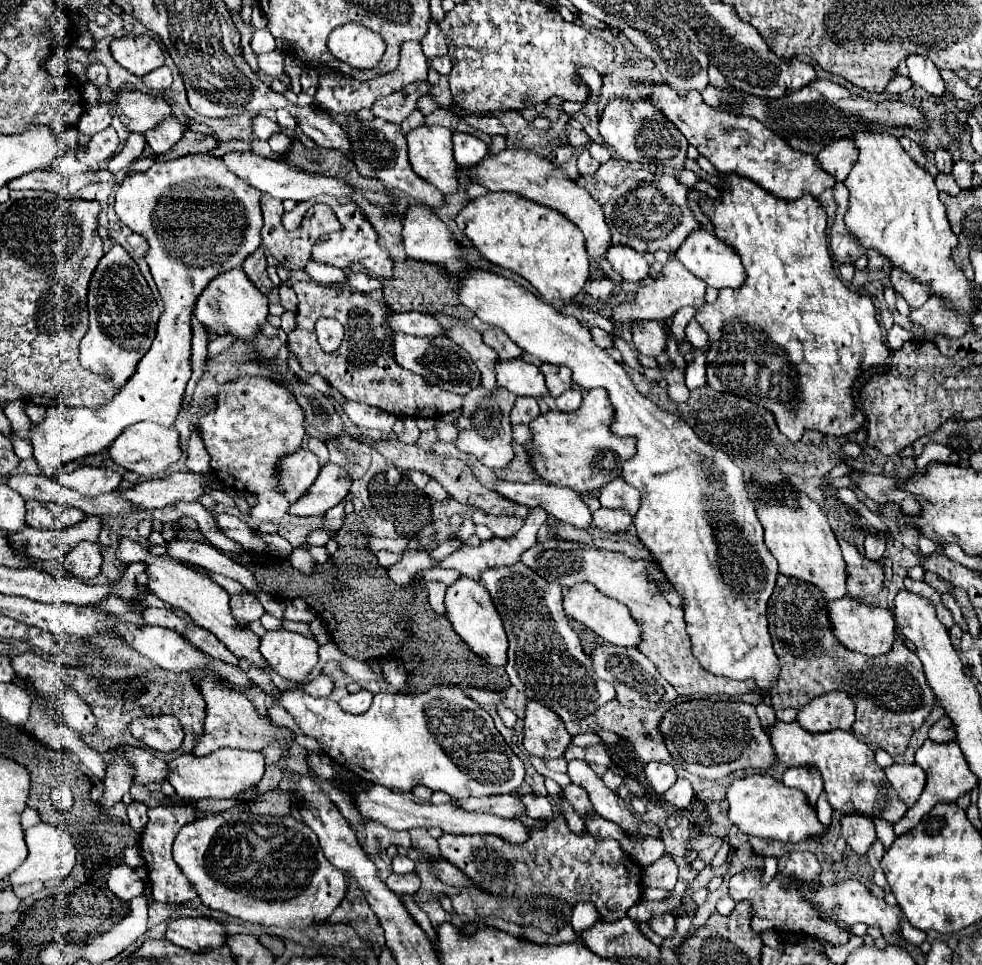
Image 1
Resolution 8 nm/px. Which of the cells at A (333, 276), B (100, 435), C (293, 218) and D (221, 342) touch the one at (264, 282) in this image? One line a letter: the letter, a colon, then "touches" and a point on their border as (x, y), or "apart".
A: apart
B: touches (249, 255)
C: apart
D: apart

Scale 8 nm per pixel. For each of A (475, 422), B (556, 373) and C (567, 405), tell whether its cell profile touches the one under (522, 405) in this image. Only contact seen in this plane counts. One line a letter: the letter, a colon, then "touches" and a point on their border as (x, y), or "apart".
A: touches (510, 413)
B: apart
C: apart

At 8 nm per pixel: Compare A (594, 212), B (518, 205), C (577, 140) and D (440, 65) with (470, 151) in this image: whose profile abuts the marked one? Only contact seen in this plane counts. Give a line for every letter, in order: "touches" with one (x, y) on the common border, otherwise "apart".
A: touches (475, 164)
B: apart
C: apart
D: apart

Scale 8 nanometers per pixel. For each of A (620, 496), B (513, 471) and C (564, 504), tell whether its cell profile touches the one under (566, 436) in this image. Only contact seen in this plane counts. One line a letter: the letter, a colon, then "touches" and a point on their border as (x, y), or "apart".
A: touches (610, 481)
B: touches (533, 466)
C: touches (564, 486)

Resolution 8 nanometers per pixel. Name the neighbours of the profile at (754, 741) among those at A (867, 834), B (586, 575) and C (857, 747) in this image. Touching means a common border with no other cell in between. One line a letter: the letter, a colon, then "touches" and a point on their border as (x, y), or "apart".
A: apart
B: touches (701, 697)
C: touches (771, 746)

